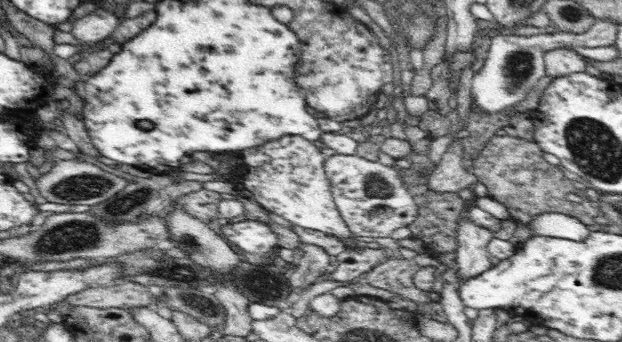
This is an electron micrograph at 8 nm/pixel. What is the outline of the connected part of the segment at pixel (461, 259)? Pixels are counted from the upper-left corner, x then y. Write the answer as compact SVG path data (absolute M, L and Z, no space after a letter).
M460 217L457 221L455 263L457 276L463 278L459 283L478 277L494 267L489 261L490 253L487 249L489 240L493 238L490 229L475 225L469 217Z

